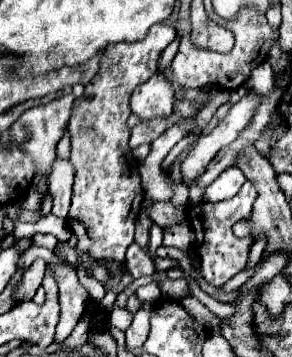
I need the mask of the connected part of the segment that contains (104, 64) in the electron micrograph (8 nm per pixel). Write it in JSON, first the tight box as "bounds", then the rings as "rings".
{"bounds":[69,24,175,262],"rings":[[[155,24],[147,32],[147,36],[133,44],[113,44],[105,48],[101,58],[101,68],[97,76],[85,86],[85,92],[81,98],[75,100],[73,114],[69,120],[69,136],[71,136],[71,164],[75,170],[75,184],[73,184],[73,202],[69,210],[69,228],[71,234],[77,236],[77,250],[91,252],[99,260],[113,260],[123,262],[125,250],[133,244],[133,230],[137,216],[141,214],[141,206],[145,200],[141,178],[137,170],[137,160],[133,160],[131,148],[129,148],[129,126],[127,118],[131,114],[129,108],[129,96],[135,90],[135,86],[143,84],[157,72],[157,60],[161,52],[173,42],[175,28],[167,24]]]}

